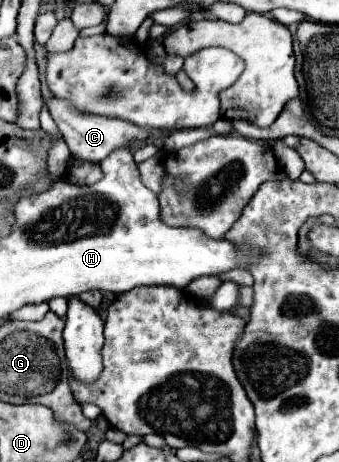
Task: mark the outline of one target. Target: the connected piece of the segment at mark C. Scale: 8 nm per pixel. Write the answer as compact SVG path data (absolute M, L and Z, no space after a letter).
M49 99L45 101L53 121L57 123L65 143L71 149L71 155L81 159L81 161L91 161L91 163L101 163L111 151L119 149L119 147L131 147L133 143L141 143L147 141L151 137L151 133L143 127L137 127L129 121L121 121L121 119L109 119L109 117L101 117L101 115L81 115L79 111L73 111L73 107L69 107L65 103L65 99Z

